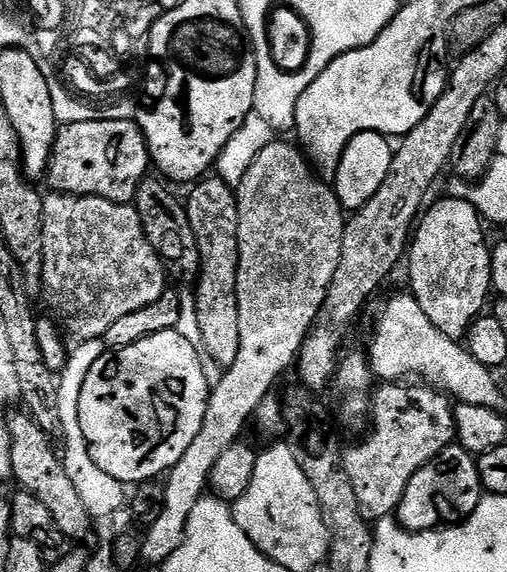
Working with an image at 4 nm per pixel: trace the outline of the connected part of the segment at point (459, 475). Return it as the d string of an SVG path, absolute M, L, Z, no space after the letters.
M452 443L441 451L433 461L407 486L403 502L395 516L401 527L409 532L432 532L434 528L452 526L465 519L479 506L483 495L477 457L459 443Z

